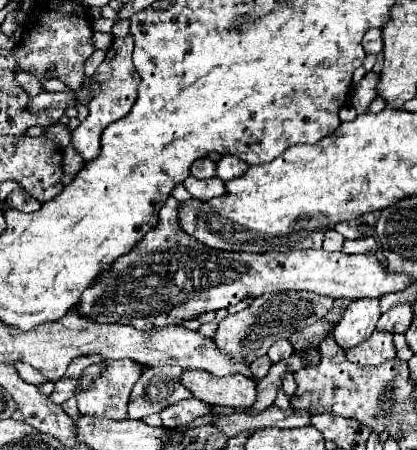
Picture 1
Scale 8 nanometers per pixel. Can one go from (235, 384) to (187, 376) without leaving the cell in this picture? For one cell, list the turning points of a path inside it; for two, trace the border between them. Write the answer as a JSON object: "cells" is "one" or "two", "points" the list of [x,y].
{"cells":"one","points":[[211,387]]}

